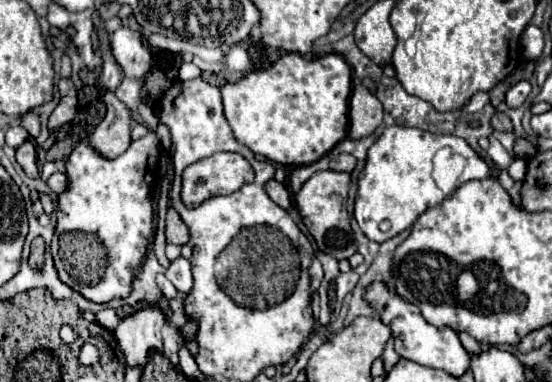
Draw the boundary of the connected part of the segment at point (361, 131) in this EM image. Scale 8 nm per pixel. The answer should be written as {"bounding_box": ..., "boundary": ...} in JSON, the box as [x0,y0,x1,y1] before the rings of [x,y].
{"bounding_box":[350,85,382,137],"boundary":[[[354,85],[350,99],[350,137],[370,135],[382,123],[382,103],[362,85]]]}

